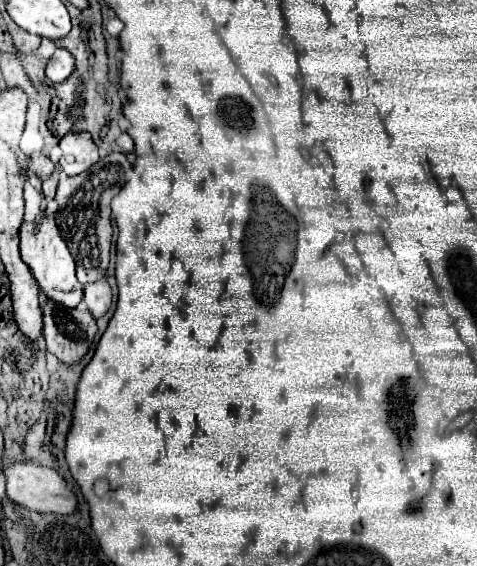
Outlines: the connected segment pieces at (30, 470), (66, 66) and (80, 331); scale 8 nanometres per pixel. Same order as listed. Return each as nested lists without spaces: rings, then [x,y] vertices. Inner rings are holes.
[[[13,463],[11,467],[5,469],[5,477],[7,477],[7,495],[15,503],[19,503],[31,511],[71,515],[71,513],[77,513],[77,509],[79,509],[75,491],[71,487],[67,487],[67,481],[55,469],[35,465],[35,463]]]
[[[57,49],[53,53],[53,57],[49,59],[47,67],[45,67],[45,75],[53,81],[53,83],[61,83],[65,81],[71,73],[73,73],[75,65],[73,65],[73,57],[69,51],[65,49]]]
[[[43,301],[43,337],[47,341],[47,351],[65,365],[79,363],[97,335],[95,319],[89,311],[57,309],[53,301]]]

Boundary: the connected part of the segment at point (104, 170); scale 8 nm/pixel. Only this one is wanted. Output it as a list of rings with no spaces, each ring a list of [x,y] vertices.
[[[111,153],[103,157],[97,165],[93,165],[89,171],[75,175],[75,177],[65,177],[59,181],[57,187],[57,225],[59,231],[63,233],[63,239],[67,241],[67,247],[71,255],[75,257],[77,265],[77,279],[85,285],[91,281],[101,281],[107,265],[109,265],[109,249],[111,249],[111,199],[119,193],[119,189],[129,181],[133,173],[131,163],[123,153]]]

